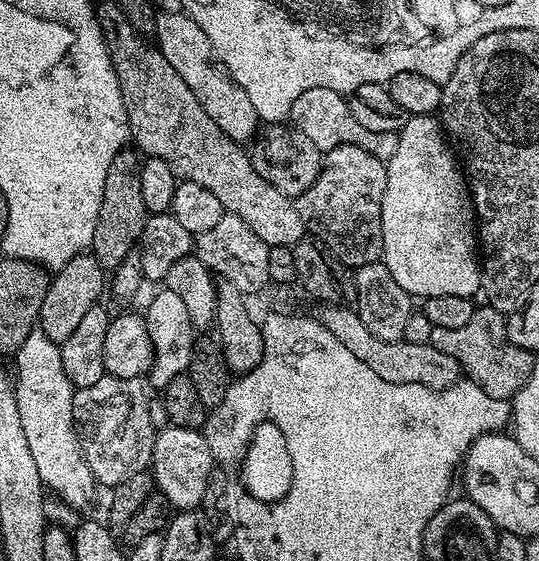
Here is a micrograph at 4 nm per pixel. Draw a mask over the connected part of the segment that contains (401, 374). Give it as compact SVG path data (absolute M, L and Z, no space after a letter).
M330 305L324 306L322 312L317 315L321 325L327 327L339 343L347 347L360 362L378 375L379 379L387 383L403 383L404 385L422 385L428 389L443 390L456 385L462 376L461 364L451 355L441 353L431 345L423 343L411 343L407 340L384 341L377 335L372 335L367 330L366 324L359 319L359 315L350 306Z

